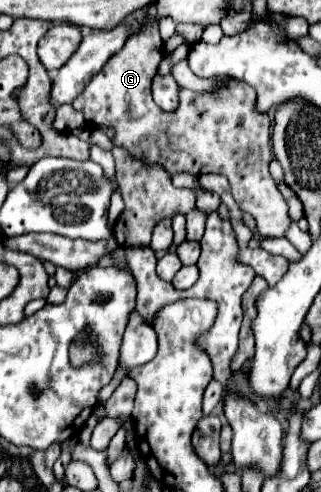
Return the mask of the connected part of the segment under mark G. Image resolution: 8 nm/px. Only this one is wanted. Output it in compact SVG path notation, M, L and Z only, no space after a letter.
M156 22L142 26L139 33L126 40L124 48L106 62L106 66L90 80L84 92L72 102L74 110L84 114L86 126L94 126L104 132L112 130L114 146L128 150L132 158L144 164L162 166L170 176L178 172L188 172L192 176L202 176L202 174L226 176L236 204L240 206L242 212L248 212L254 216L260 236L282 238L290 228L292 218L288 214L288 204L270 174L270 162L274 160L272 140L270 140L270 118L266 112L260 112L256 108L256 90L236 80L226 80L212 92L194 92L194 90L180 88L178 108L174 112L164 112L152 100L151 92L153 77L163 58L162 50L155 45L159 42L159 27Z

